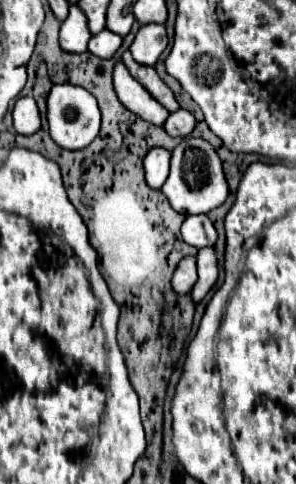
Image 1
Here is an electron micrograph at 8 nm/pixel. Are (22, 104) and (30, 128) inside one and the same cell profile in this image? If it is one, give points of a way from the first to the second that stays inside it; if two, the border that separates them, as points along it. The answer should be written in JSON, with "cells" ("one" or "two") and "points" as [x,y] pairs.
{"cells":"one","points":[[28,116]]}

